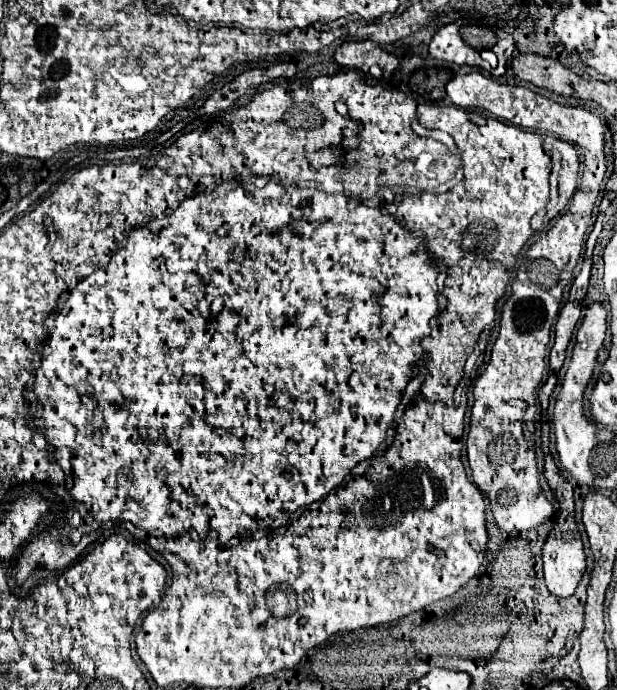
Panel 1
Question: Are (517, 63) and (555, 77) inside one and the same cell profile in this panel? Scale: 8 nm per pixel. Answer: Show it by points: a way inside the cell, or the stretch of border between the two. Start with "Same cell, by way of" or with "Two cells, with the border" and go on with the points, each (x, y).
Same cell, by way of (537, 77)

